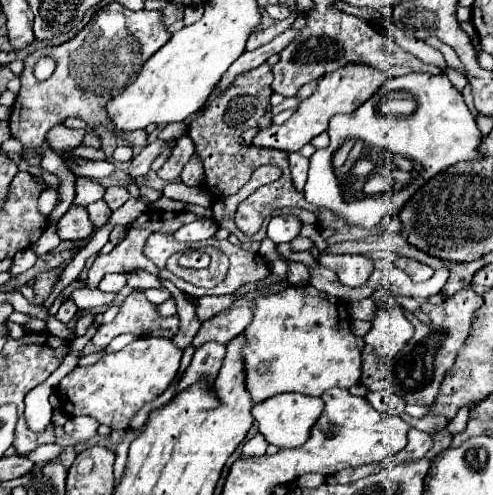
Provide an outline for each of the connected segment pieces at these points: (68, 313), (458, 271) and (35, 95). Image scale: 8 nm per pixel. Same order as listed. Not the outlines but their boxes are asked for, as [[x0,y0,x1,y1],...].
[[56,299,78,323],[444,263,474,297],[8,3,170,149]]

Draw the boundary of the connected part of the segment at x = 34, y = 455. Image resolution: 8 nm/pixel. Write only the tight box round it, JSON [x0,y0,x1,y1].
[26,444,62,463]

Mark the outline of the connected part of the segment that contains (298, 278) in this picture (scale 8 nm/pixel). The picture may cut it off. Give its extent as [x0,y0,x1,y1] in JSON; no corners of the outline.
[286,260,310,286]

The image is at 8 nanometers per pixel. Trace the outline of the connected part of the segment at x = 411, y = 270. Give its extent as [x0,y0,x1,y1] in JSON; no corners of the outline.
[394,257,434,283]

